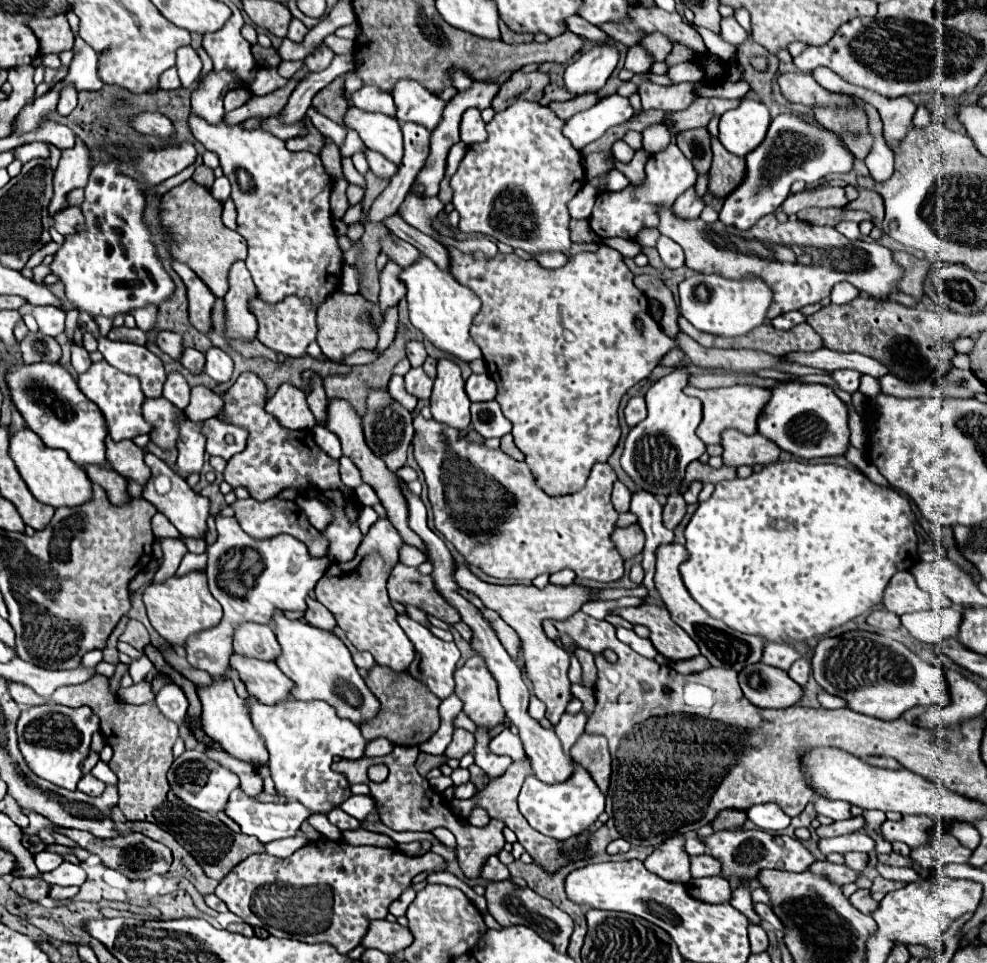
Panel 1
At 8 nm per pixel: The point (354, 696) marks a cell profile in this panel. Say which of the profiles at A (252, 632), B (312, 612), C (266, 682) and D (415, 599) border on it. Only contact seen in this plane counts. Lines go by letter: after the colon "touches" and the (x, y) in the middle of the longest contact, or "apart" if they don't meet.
A: touches (277, 641)
B: touches (315, 626)
C: touches (286, 675)
D: apart

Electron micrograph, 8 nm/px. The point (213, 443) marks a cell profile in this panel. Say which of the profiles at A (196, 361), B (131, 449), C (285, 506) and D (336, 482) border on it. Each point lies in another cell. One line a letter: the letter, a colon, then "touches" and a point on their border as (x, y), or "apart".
A: apart
B: apart
C: apart
D: touches (239, 427)

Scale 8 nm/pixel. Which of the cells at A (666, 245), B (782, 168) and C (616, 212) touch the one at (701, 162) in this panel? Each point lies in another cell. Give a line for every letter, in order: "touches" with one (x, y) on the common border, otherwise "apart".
A: apart
B: apart
C: touches (687, 159)

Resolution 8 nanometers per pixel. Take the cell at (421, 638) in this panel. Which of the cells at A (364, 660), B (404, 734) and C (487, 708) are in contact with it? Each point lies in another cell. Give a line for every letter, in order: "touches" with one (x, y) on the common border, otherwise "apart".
A: apart
B: touches (424, 684)
C: touches (454, 680)

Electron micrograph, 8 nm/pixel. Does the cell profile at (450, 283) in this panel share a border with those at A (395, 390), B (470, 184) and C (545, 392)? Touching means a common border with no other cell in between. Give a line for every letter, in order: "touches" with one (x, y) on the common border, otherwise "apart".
A: apart
B: apart
C: touches (475, 314)

